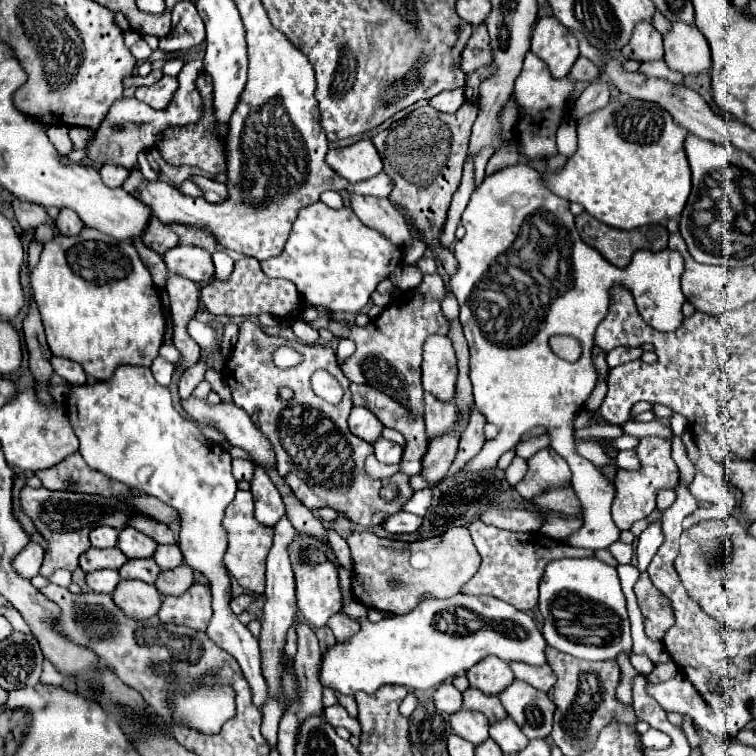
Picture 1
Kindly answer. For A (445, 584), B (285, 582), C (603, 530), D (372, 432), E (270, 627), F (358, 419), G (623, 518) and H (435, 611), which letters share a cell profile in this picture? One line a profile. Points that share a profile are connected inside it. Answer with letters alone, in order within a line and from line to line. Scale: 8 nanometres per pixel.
A
B E
C
D F
G
H

